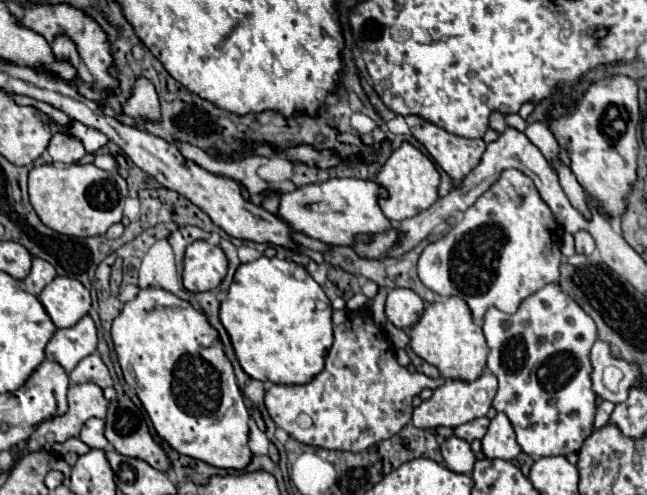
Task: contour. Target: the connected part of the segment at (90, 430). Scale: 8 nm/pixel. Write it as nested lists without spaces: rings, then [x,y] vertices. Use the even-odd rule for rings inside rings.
[[[91,418],[91,420],[87,420],[87,422],[85,422],[85,426],[83,426],[81,434],[79,434],[79,440],[81,440],[81,442],[85,442],[89,448],[109,450],[109,448],[111,448],[111,444],[109,444],[109,442],[107,442],[107,438],[103,436],[103,428],[105,428],[103,420],[99,420],[99,418]]]

